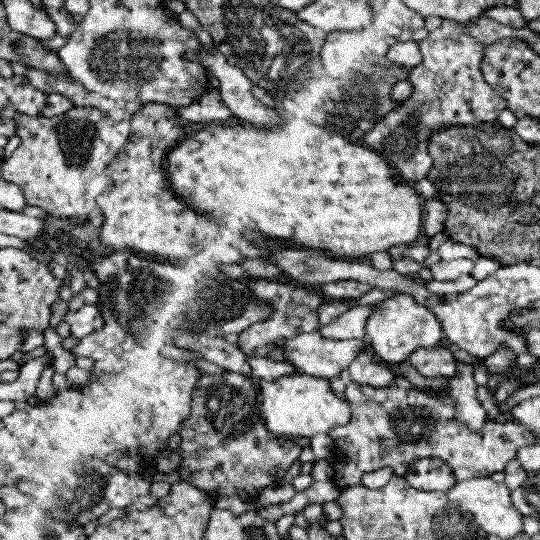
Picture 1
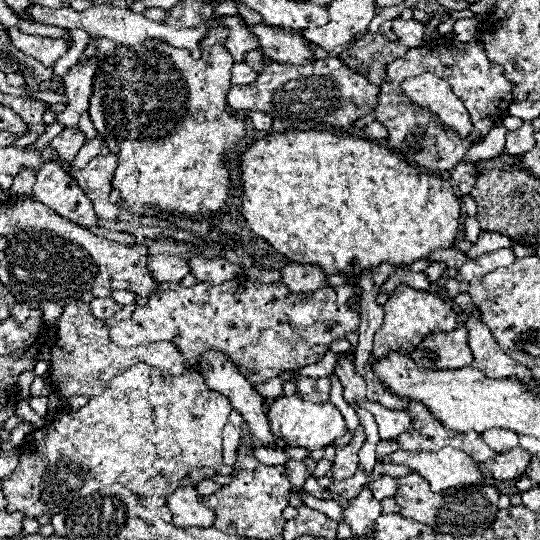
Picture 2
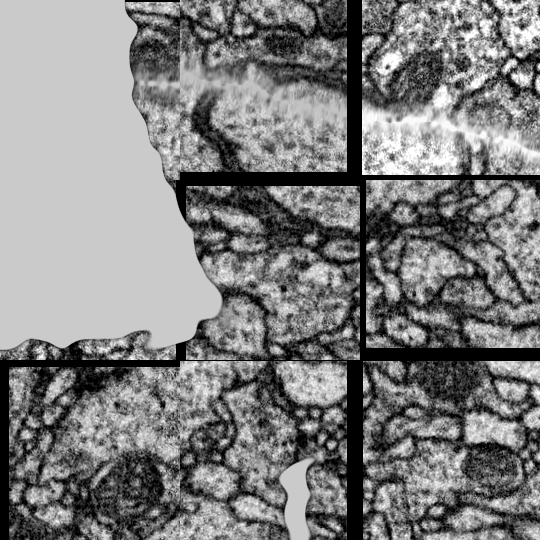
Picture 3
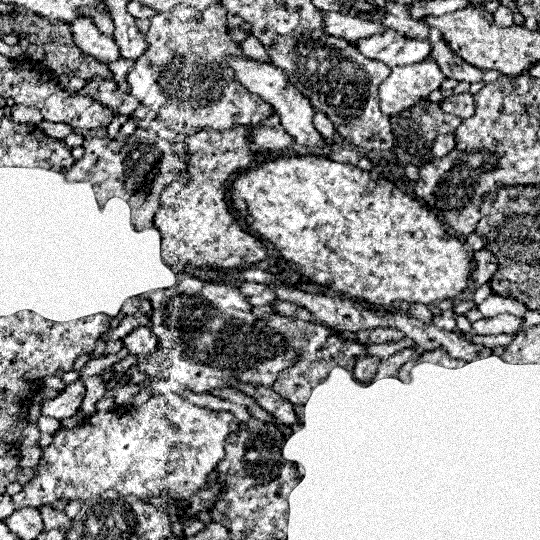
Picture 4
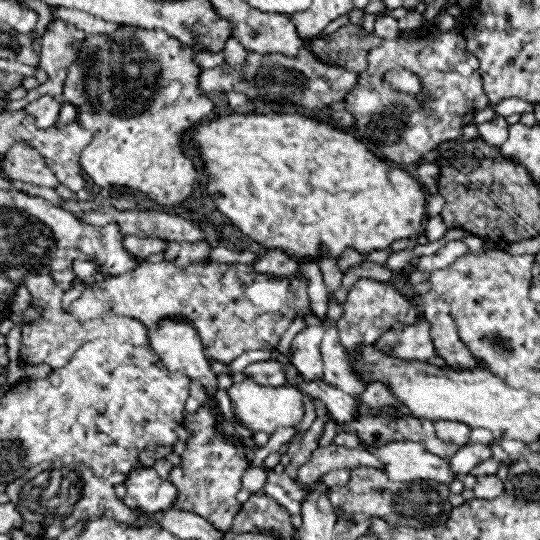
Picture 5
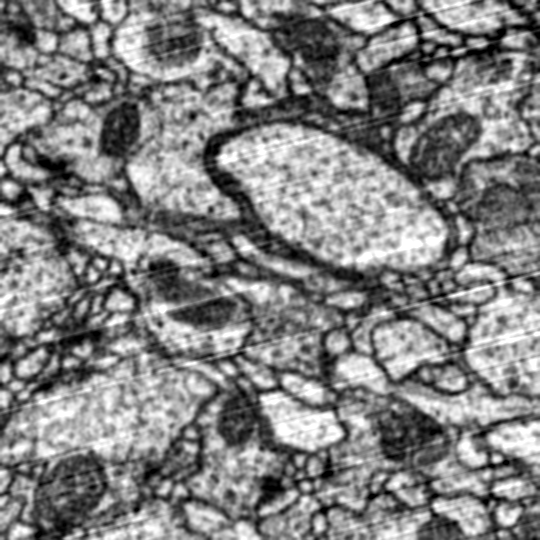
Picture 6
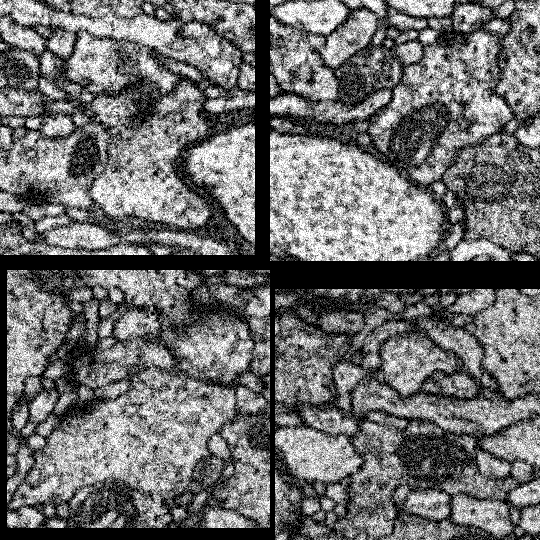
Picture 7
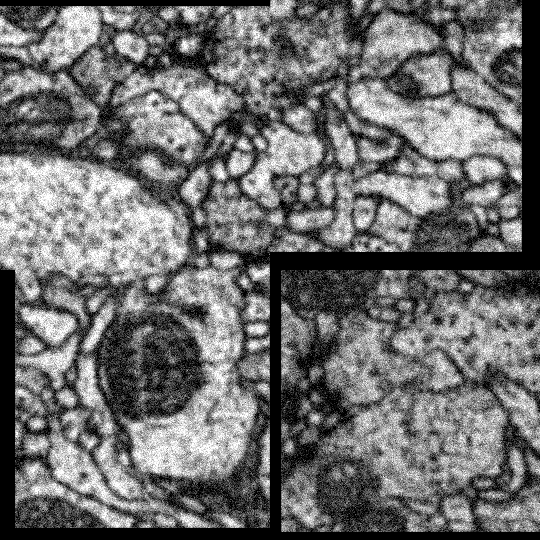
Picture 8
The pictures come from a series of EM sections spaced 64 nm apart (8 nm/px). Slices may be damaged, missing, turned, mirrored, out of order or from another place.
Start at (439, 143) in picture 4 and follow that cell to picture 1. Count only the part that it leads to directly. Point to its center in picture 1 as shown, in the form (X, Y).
(401, 90)

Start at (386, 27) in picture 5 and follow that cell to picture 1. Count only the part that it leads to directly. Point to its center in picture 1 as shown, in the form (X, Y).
(408, 54)

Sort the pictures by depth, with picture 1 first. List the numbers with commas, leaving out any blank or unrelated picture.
1, 4, 6, 7, 3, 5, 2, 8

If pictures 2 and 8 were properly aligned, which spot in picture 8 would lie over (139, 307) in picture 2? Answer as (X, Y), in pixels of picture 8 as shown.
(416, 314)

